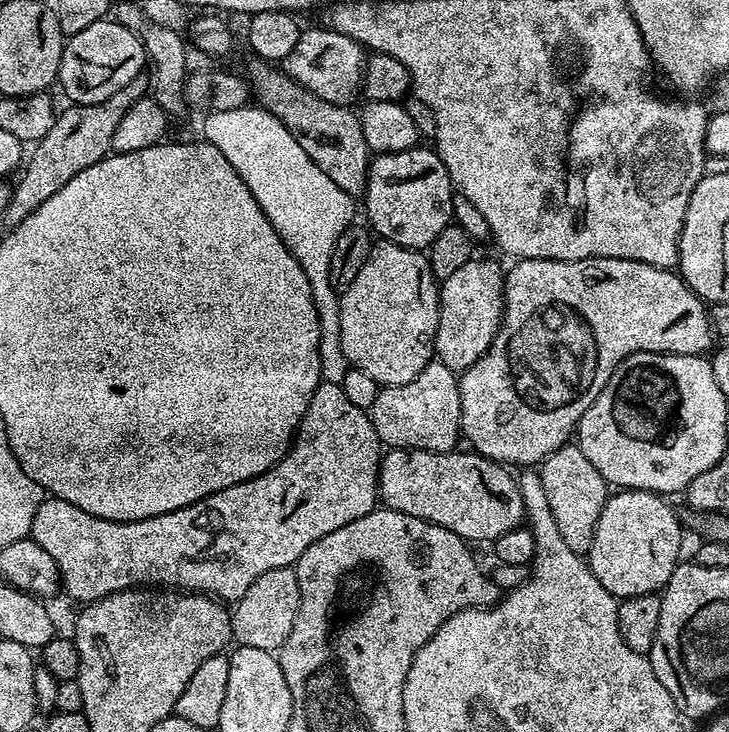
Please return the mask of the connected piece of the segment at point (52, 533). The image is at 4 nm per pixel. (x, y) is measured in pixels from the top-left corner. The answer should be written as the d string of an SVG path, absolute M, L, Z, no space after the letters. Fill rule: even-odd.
M320 383L314 390L314 394L310 398L310 406L306 406L306 414L300 419L300 426L296 429L296 434L292 438L291 445L286 455L281 458L274 467L270 470L266 470L262 474L258 474L254 478L250 478L246 482L238 482L234 486L226 486L226 490L218 490L214 494L210 494L206 498L202 498L198 502L194 502L190 506L186 506L182 510L170 510L170 514L158 514L154 518L146 518L145 520L125 520L123 522L118 520L107 520L106 518L98 518L97 516L91 516L86 514L86 510L78 510L78 506L70 506L70 502L65 500L57 500L55 498L46 498L38 506L38 514L34 514L34 522L32 523L32 530L30 533L31 539L38 542L38 546L42 546L42 550L46 550L46 554L50 554L50 558L54 558L54 562L60 568L60 579L62 581L63 591L68 591L68 596L72 600L80 600L81 605L91 604L94 600L101 600L106 598L110 594L115 592L121 592L127 588L139 588L141 586L167 586L172 590L183 590L185 592L195 592L197 594L203 594L213 597L221 602L235 602L242 598L242 594L246 594L246 590L250 590L250 582L254 582L254 578L258 578L262 574L266 574L266 570L278 570L279 568L291 568L295 565L296 561L300 559L302 554L306 554L306 550L310 546L314 546L314 542L318 542L318 538L326 538L326 534L334 534L334 530L342 530L342 526L346 526L350 522L354 522L354 518L362 518L366 514L370 514L378 506L378 497L380 494L380 457L382 455L382 445L378 434L374 430L372 425L372 417L365 409L354 406L350 402L350 398L346 398L346 394L341 390L339 384L326 384Z

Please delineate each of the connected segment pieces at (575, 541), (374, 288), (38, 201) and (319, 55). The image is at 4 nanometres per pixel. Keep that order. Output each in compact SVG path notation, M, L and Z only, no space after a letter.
M569 442L554 450L538 468L542 478L542 490L546 490L546 499L550 502L550 511L554 513L554 523L562 538L566 538L566 546L570 550L586 554L594 542L594 530L598 526L598 518L606 506L610 495L608 481L594 470L590 458L582 454L579 443Z
M388 240L373 243L366 262L354 282L340 296L340 321L342 322L342 350L351 367L370 374L378 386L402 386L418 378L422 370L434 359L440 289L436 275L430 270L430 262L423 251L403 248Z
M141 74L126 82L126 86L118 90L118 94L110 94L106 102L72 104L65 112L63 109L57 115L54 126L50 126L50 134L35 141L33 148L36 149L33 152L31 149L26 167L19 173L20 181L17 182L16 188L14 184L11 189L2 220L5 220L8 226L21 224L31 212L42 206L42 202L46 202L46 198L50 198L50 194L58 194L58 190L62 190L62 186L66 186L66 182L70 182L74 174L82 174L86 166L94 166L94 162L103 160L109 155L112 152L112 139L114 130L118 130L118 122L126 118L126 110L130 110L134 102L145 99L149 92L149 77Z
M327 26L305 27L298 38L298 46L294 46L282 61L282 70L303 88L318 94L318 98L348 106L356 95L361 95L365 63L365 49L358 42L346 38L346 34L338 34Z

